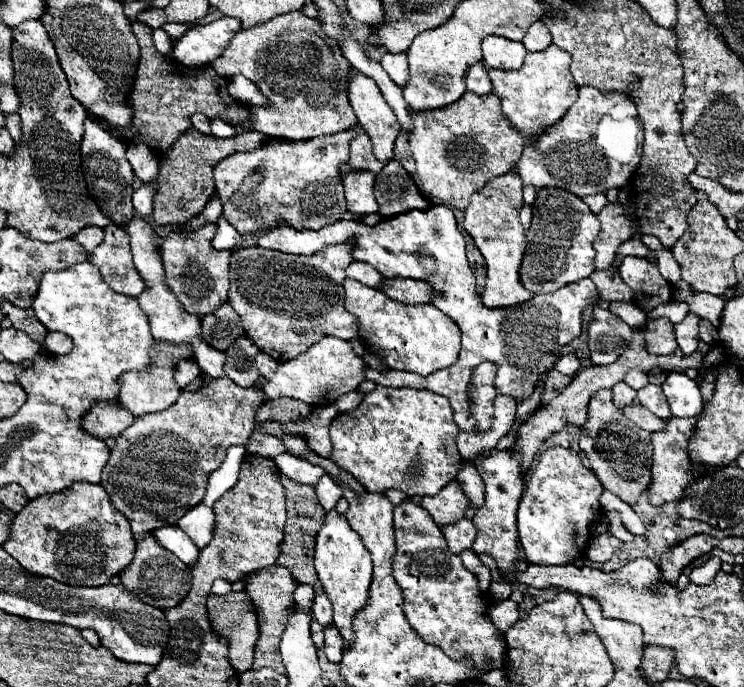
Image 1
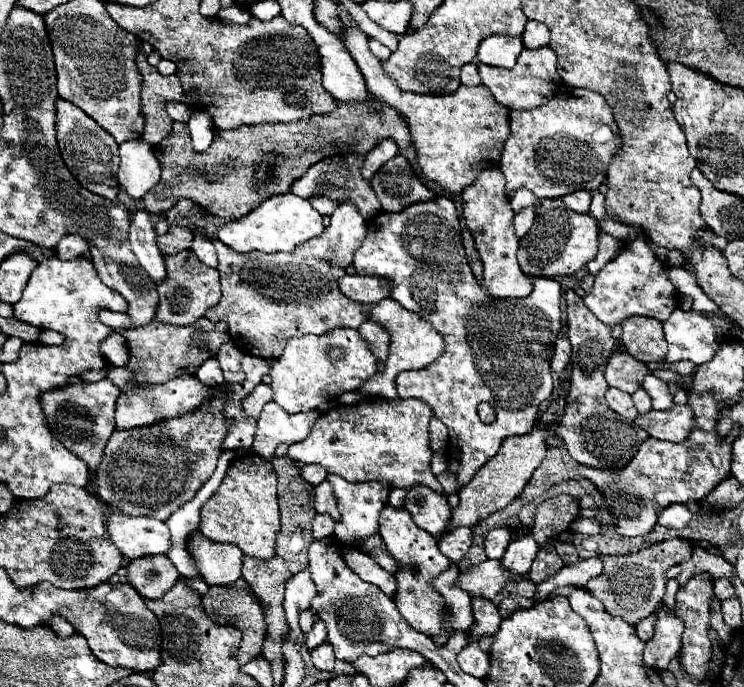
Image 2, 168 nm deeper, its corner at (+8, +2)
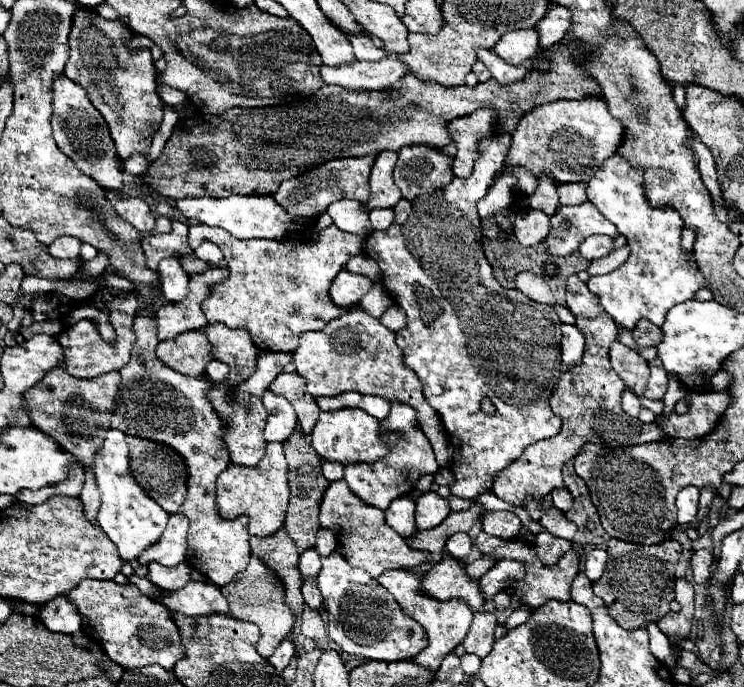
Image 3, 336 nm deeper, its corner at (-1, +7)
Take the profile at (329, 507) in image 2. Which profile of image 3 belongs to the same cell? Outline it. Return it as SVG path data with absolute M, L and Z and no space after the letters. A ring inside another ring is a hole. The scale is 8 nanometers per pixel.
M344 479L330 483L330 487L326 489L320 505L320 525L328 527L336 535L338 543L344 547L346 561L354 567L368 571L374 579L378 579L380 573L384 573L386 569L412 569L426 563L430 557L430 553L410 549L406 541L386 525L384 511L362 503L348 489Z

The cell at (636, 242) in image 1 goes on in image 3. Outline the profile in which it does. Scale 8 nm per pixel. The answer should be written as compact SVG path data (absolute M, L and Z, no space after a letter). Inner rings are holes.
M592 235L592 237L588 237L588 239L584 239L580 243L578 251L582 253L582 257L594 261L594 259L606 257L612 249L614 249L614 239L612 237L608 237L608 235Z

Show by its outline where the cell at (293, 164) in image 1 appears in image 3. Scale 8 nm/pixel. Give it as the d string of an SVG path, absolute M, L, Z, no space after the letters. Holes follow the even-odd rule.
M352 201L332 203L326 213L332 217L334 225L340 227L342 231L366 235L366 237L374 231L370 225L370 219L368 219L368 209L358 201L356 203L352 203Z

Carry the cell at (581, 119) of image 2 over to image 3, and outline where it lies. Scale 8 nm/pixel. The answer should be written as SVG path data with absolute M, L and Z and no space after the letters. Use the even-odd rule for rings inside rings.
M584 97L584 99L560 99L554 103L544 103L534 107L530 113L524 113L516 131L512 133L512 145L506 155L504 171L494 181L486 197L478 203L480 217L488 219L500 209L508 209L514 203L514 193L520 191L518 177L514 175L516 167L528 169L534 177L550 173L556 183L588 183L590 177L600 169L600 165L612 157L622 143L624 127L610 115L602 97Z

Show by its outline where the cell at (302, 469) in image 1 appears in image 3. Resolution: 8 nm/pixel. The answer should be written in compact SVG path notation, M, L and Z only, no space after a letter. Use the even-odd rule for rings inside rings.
M324 461L324 463L322 463L322 473L324 473L324 477L326 477L328 481L338 481L338 479L342 479L342 475L344 475L344 465Z

